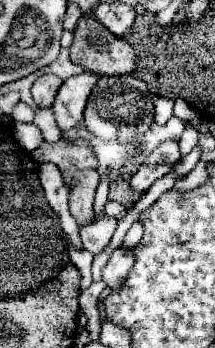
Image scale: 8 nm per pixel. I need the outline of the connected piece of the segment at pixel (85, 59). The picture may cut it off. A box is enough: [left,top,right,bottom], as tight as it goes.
[70,16,136,76]

